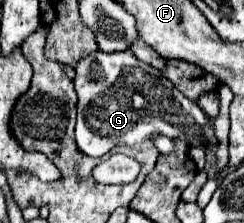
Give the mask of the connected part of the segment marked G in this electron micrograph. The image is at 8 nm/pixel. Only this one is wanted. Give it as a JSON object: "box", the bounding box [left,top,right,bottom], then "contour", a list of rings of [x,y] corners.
{"box":[72,52,218,158],"contour":[[[94,52],[76,62],[76,76],[72,80],[74,90],[78,94],[78,122],[76,122],[76,144],[78,148],[94,158],[108,154],[118,142],[126,142],[128,146],[154,140],[158,136],[168,136],[176,142],[186,142],[190,148],[202,148],[206,156],[214,156],[218,150],[218,138],[214,134],[214,122],[204,114],[204,110],[192,102],[190,98],[178,94],[174,84],[150,64],[140,62],[134,54],[126,52]]]}

